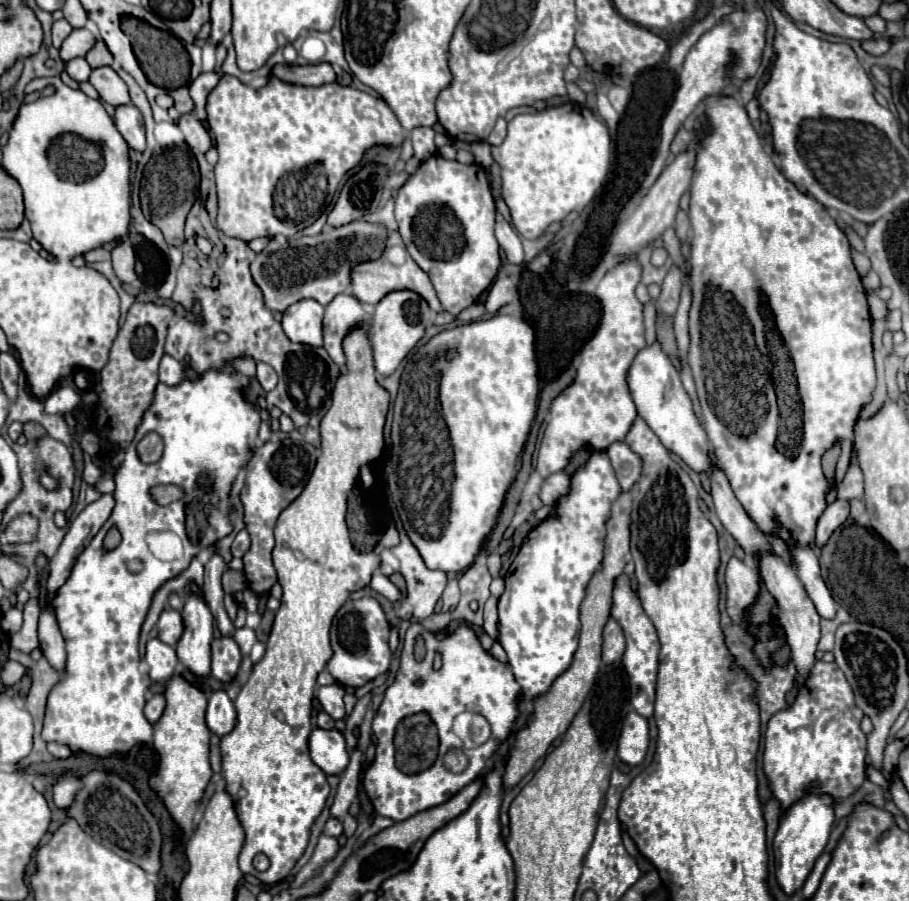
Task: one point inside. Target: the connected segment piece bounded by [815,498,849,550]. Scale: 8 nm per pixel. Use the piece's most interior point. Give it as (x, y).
(835, 514)

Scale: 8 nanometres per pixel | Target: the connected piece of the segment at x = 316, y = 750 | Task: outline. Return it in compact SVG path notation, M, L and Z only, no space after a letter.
M313 728L309 736L309 752L311 760L325 774L341 774L349 762L349 754L345 748L345 738L339 730L323 730Z

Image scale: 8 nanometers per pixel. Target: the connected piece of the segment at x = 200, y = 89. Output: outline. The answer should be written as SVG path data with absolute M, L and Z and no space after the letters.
M209 72L209 74L199 74L199 76L191 82L191 86L189 86L191 98L193 98L193 102L195 102L195 114L197 114L197 118L199 118L201 122L205 120L205 102L207 102L207 96L209 96L209 92L217 86L217 82L219 82L219 74Z

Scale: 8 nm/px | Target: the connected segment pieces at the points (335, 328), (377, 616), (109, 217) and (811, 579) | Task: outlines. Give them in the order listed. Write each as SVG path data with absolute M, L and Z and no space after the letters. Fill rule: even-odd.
M337 294L333 302L325 308L323 318L323 338L325 338L325 350L333 358L335 364L341 368L345 366L345 356L341 348L341 340L345 334L355 326L369 326L369 316L363 310L361 302L353 298L351 294Z
M365 596L359 600L345 602L345 606L333 618L333 626L331 626L333 658L327 664L331 676L343 686L361 688L373 678L377 678L379 674L387 672L391 662L391 652L387 646L389 630L391 626L387 624L383 608L375 598Z
M35 78L27 84L25 92L37 92L53 84L55 94L43 96L35 102L23 104L9 132L9 142L3 146L1 168L13 176L25 198L25 218L31 222L33 238L55 258L71 260L115 238L121 238L129 228L129 146L115 128L113 118L107 114L99 100L89 98L81 90L73 90L61 78ZM59 134L77 134L83 140L95 142L103 150L103 170L81 184L63 182L47 166L47 146Z
M781 530L779 532L781 538L793 546L791 550L791 566L795 570L795 574L799 576L799 580L803 582L809 598L813 600L815 604L815 610L819 612L821 618L825 620L833 620L835 614L837 614L837 606L831 598L831 592L827 590L821 574L819 574L819 558L817 558L817 552L813 548L797 548L793 542L791 542L791 536L787 530Z

